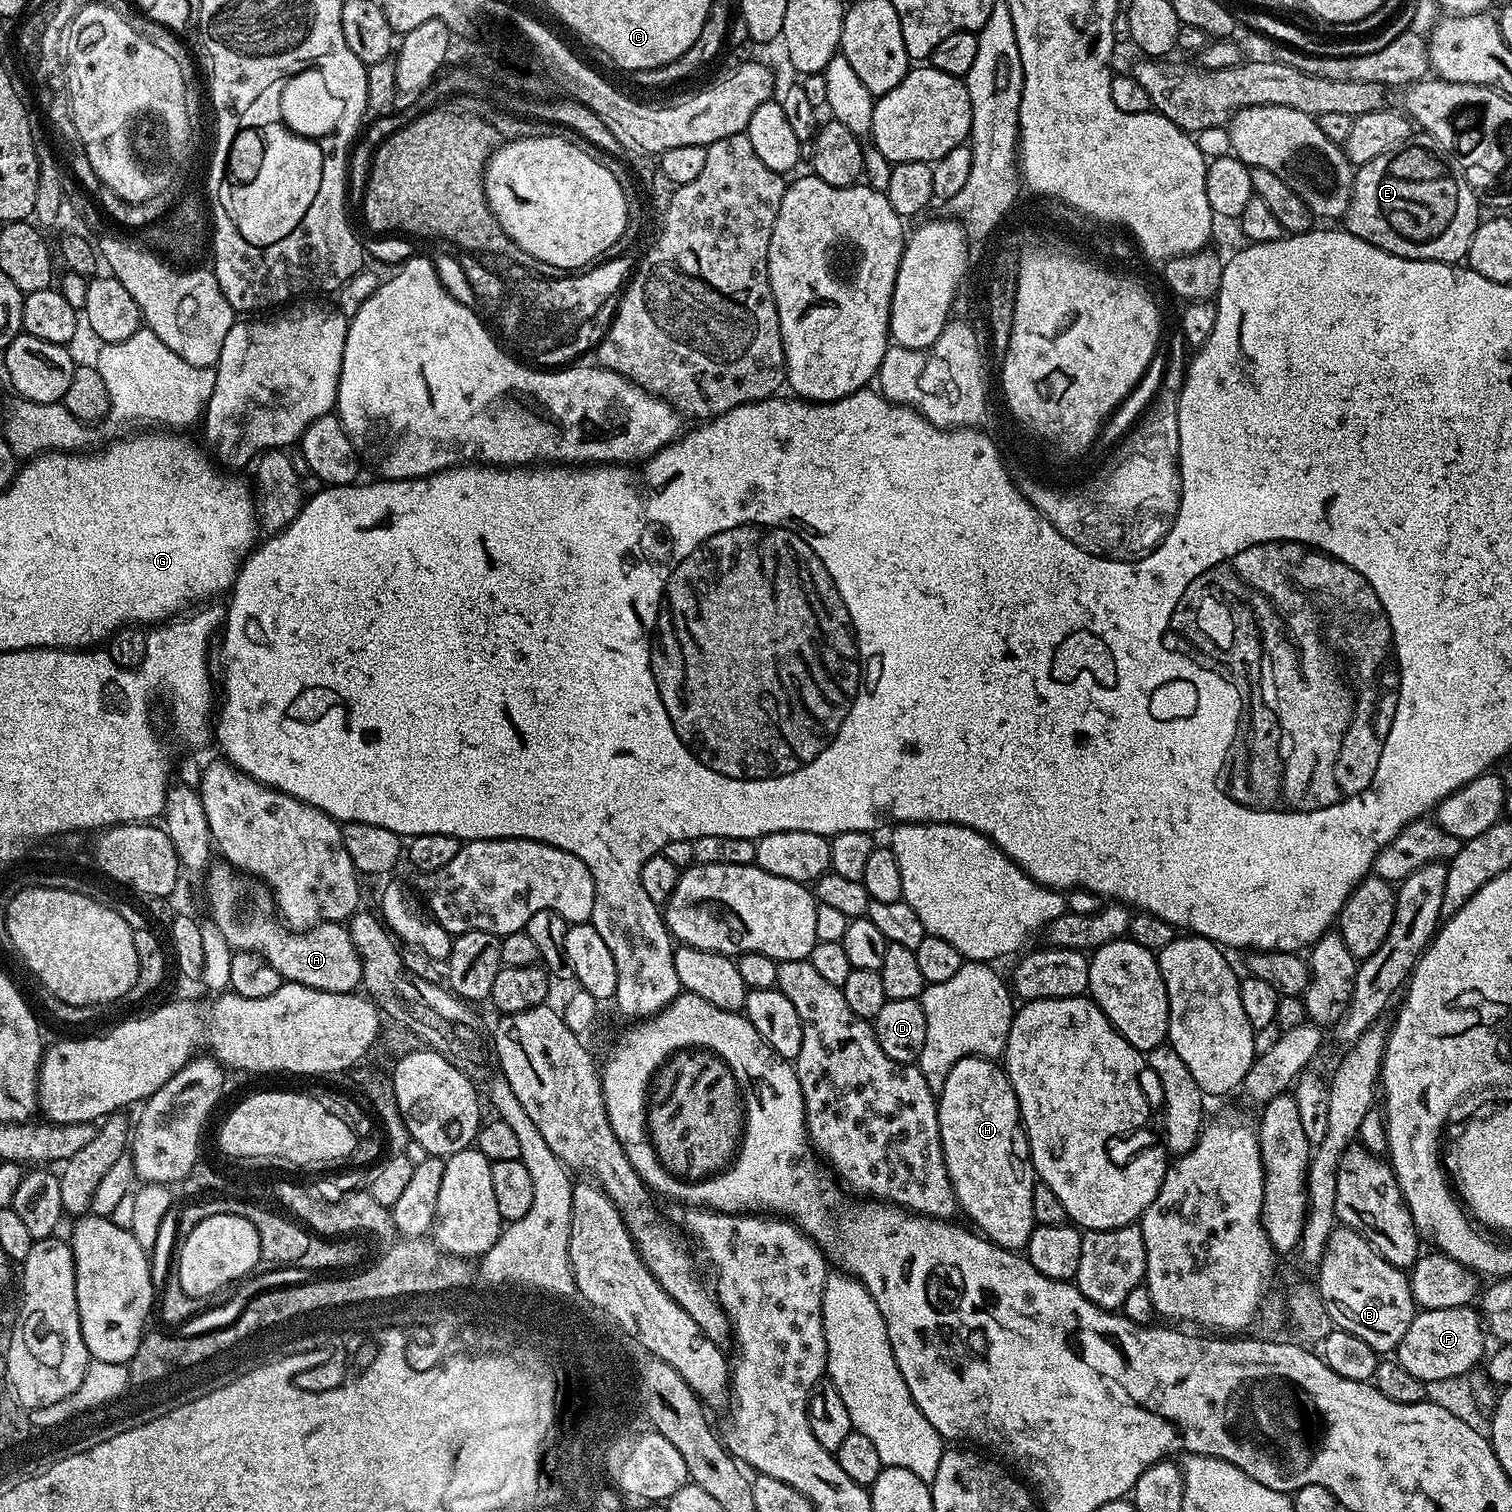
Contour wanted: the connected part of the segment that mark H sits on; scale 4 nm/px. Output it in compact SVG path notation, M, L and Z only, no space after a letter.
M962 1058L950 1070L950 1074L946 1074L936 1109L946 1170L959 1211L965 1212L973 1220L971 1223L998 1247L1027 1249L1030 1234L1037 1227L1034 1218L1034 1186L1038 1183L1038 1177L1032 1157L1028 1154L1028 1136L1020 1122L1020 1107L1003 1067L992 1058Z

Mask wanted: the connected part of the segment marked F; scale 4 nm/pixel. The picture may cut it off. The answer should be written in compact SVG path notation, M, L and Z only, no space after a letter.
M1463 1304L1462 1306L1450 1306L1446 1310L1425 1308L1417 1311L1416 1317L1410 1322L1410 1330L1402 1334L1402 1342L1395 1350L1394 1359L1426 1386L1439 1380L1464 1378L1469 1375L1468 1370L1475 1366L1480 1355L1482 1355L1481 1358L1485 1355L1484 1336L1486 1340L1486 1325L1481 1313L1475 1307Z

